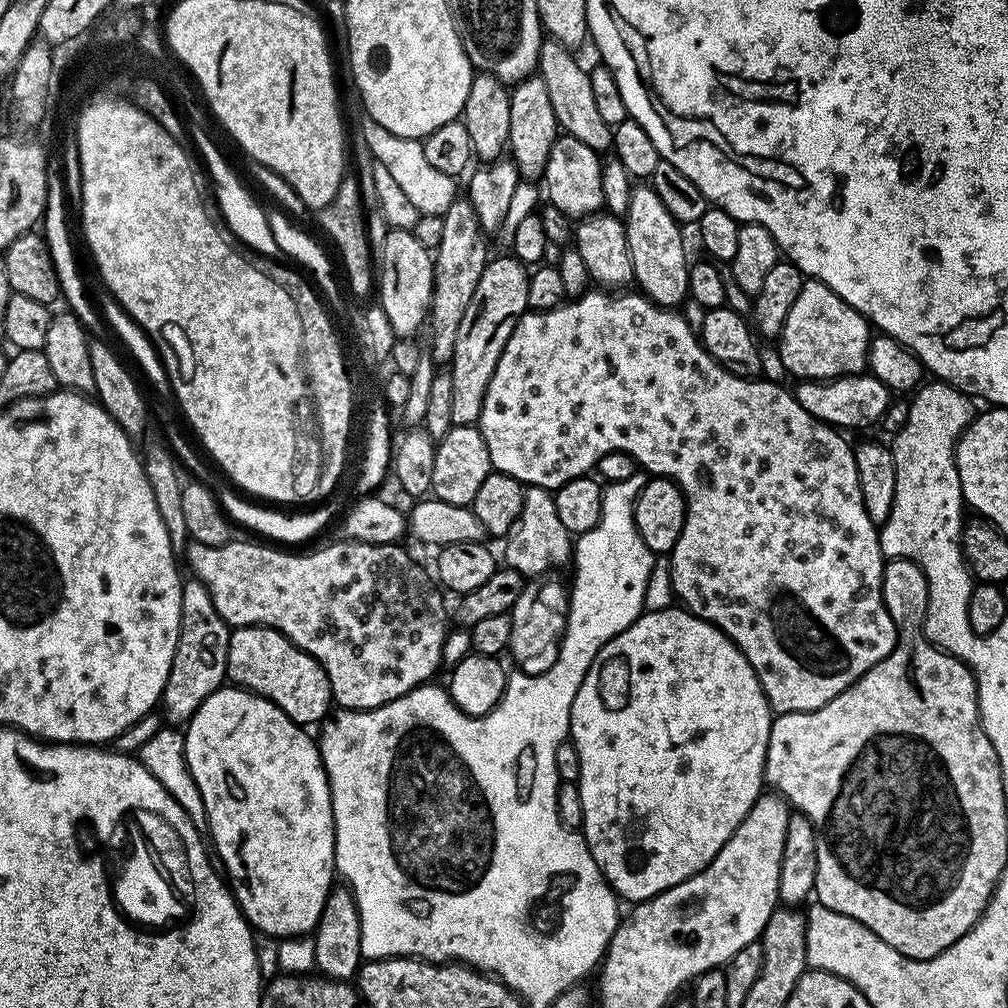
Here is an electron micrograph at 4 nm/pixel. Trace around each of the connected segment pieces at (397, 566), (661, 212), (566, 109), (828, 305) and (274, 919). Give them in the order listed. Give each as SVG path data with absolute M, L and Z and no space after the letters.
M239 538L222 546L206 546L195 542L189 543L186 548L188 552L188 564L192 567L191 575L195 579L202 581L210 598L214 602L214 610L218 610L220 617L224 619L232 628L249 628L255 624L262 628L276 628L294 646L298 646L306 654L310 654L320 663L322 670L326 670L326 678L330 682L333 701L341 709L364 712L368 708L377 708L383 704L394 702L402 698L410 690L419 688L421 684L427 684L433 679L439 668L442 668L443 644L446 635L446 628L440 625L440 620L436 617L436 612L432 609L432 604L428 601L428 596L424 593L424 588L420 585L420 572L416 569L416 564L400 549L400 546L391 544L365 544L360 540L349 538L342 539L341 544L328 544L325 548L320 548L317 552L312 552L309 556L295 556L295 551L279 552L276 548L267 548L264 544L247 544Z
M640 182L631 189L628 211L623 214L626 242L630 250L634 284L643 295L661 306L680 306L689 295L688 271L690 259L684 249L681 225L662 206L662 198L652 188L651 183Z
M546 38L541 41L537 71L549 91L550 103L553 104L554 116L561 131L589 146L601 154L607 153L612 144L611 125L599 116L595 105L594 93L591 92L588 73L578 67L575 55L556 40Z
M805 279L793 300L792 305L787 305L779 340L780 360L796 378L831 380L863 373L870 343L866 317L835 296L821 280Z
M222 686L214 694L210 694L210 698L202 702L202 706L188 721L184 732L184 757L190 774L198 786L198 794L202 794L208 819L207 835L212 836L213 842L216 843L216 852L224 863L226 883L249 925L257 933L265 932L266 935L278 936L277 938L307 937L315 933L316 923L322 914L324 903L328 901L328 894L334 887L332 876L334 880L335 822L332 817L331 786L328 784L327 770L324 768L317 741L311 740L304 732L307 731L301 725L295 724L281 708L274 706L274 702L239 686Z

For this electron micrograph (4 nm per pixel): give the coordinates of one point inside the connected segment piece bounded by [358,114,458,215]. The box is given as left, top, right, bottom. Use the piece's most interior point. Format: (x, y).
(430, 191)

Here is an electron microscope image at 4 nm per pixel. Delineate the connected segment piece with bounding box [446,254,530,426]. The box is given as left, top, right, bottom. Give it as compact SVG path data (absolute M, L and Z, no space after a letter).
M507 255L497 260L496 257L489 259L484 265L482 278L478 278L478 286L474 286L474 298L470 298L466 314L462 314L456 325L456 338L450 353L452 392L446 405L446 411L452 415L451 423L456 426L472 426L479 421L484 395L488 393L490 378L494 378L498 358L502 358L502 350L521 316L529 311L529 269L515 255Z

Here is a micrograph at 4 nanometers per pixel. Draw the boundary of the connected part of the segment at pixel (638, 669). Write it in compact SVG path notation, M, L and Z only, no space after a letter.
M669 606L656 612L645 611L632 625L614 637L594 658L570 710L568 731L571 743L575 744L580 759L580 808L584 811L584 828L582 835L588 843L590 854L604 875L604 881L612 887L621 901L653 900L658 894L686 882L698 874L726 846L726 842L738 830L742 818L754 806L762 794L760 787L765 787L764 763L766 750L770 742L770 730L774 713L768 706L762 686L740 648L715 624L695 616L680 606Z

